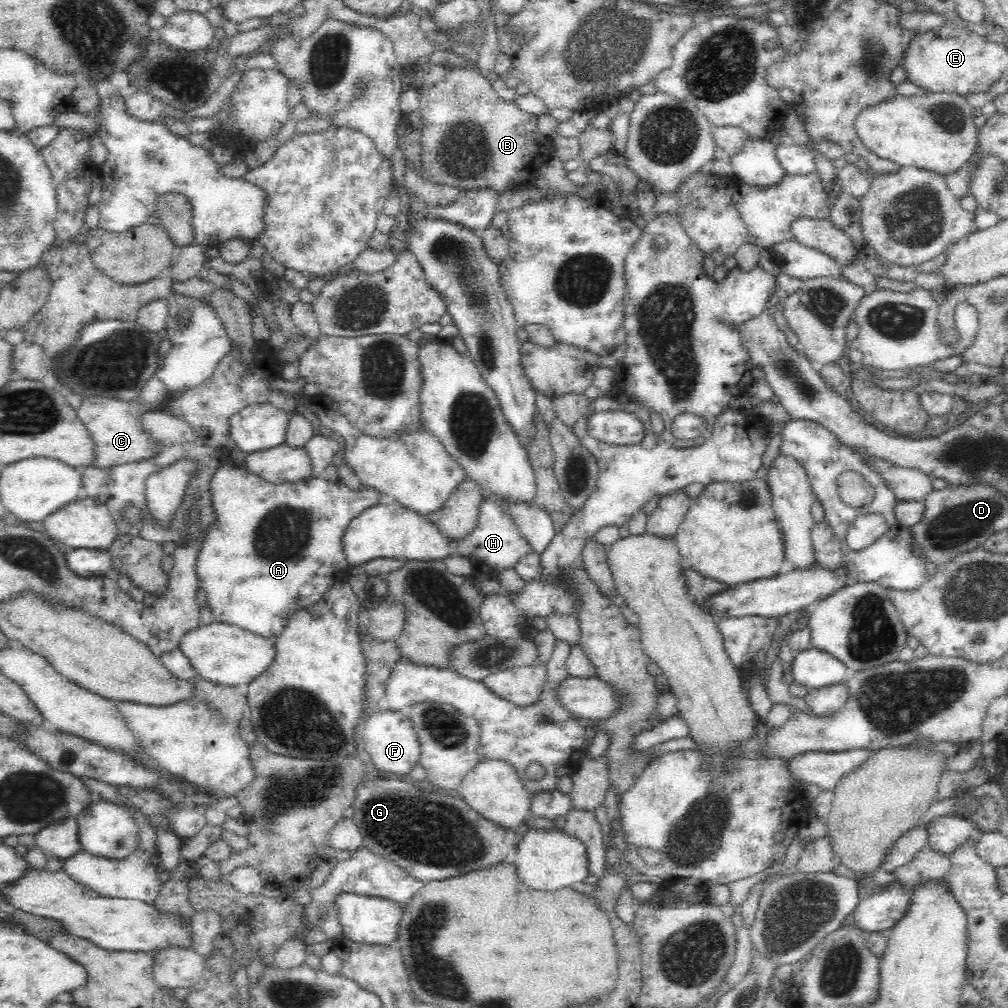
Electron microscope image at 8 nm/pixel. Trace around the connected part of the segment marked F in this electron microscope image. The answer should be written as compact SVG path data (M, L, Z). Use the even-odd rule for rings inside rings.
M377 711L368 715L362 723L359 734L363 750L370 755L376 772L408 776L414 766L421 764L421 744L418 741L413 722L410 716L407 717L400 711Z

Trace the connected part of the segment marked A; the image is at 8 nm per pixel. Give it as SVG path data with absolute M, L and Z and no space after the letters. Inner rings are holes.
M226 467L218 468L212 476L212 503L214 503L214 509L216 509L216 522L208 528L206 532L206 538L201 543L201 549L198 553L198 560L196 562L196 572L198 573L198 584L200 588L203 588L206 598L208 600L208 608L214 615L214 621L222 622L238 626L243 630L250 633L259 634L264 638L278 637L282 633L286 626L288 626L290 616L295 613L306 609L306 607L320 602L325 596L326 590L333 588L334 582L344 578L346 572L348 572L348 563L346 557L343 556L342 550L342 535L346 525L355 517L358 516L363 510L370 508L371 506L384 503L387 498L382 494L382 491L376 489L376 487L370 487L366 483L362 483L358 490L352 490L343 483L342 480L336 479L335 481L325 480L323 476L312 476L302 480L300 482L281 482L274 484L268 482L264 478L256 475L254 472L250 472L245 467ZM304 584L311 584L314 586L312 594L308 597L301 597L299 588Z

